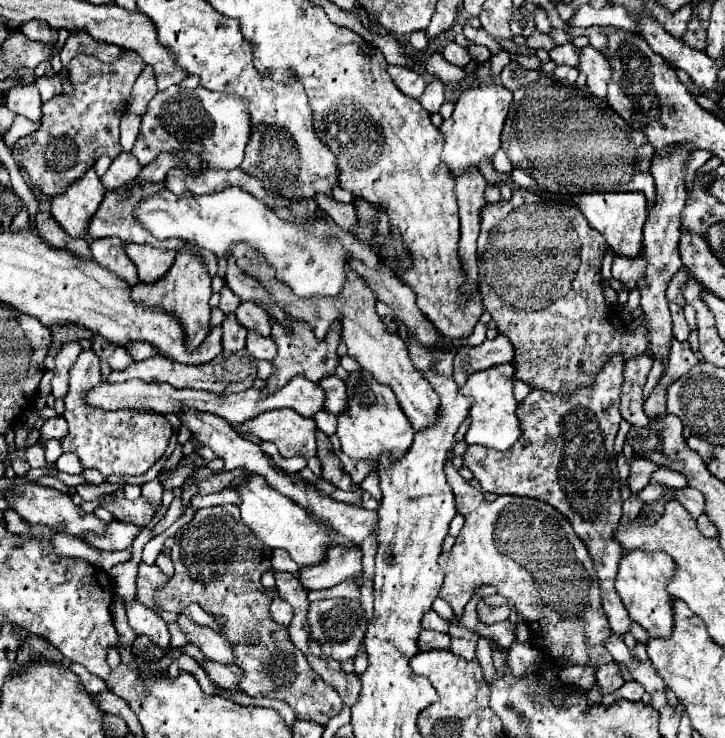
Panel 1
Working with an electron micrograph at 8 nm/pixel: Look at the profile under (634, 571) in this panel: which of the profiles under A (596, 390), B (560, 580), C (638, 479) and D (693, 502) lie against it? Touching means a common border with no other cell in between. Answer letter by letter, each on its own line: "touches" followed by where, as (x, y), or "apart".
A: touches (618, 593)
B: apart
C: apart
D: apart

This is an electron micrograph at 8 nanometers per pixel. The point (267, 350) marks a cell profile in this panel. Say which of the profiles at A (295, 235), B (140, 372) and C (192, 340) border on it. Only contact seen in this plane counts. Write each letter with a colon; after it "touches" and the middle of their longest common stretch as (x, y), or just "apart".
A: apart
B: touches (249, 354)
C: apart

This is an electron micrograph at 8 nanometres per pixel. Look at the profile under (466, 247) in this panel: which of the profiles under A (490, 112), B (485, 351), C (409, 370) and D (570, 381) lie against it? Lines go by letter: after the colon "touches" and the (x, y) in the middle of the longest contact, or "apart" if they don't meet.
A: touches (465, 171)
B: apart
C: apart
D: touches (476, 245)

